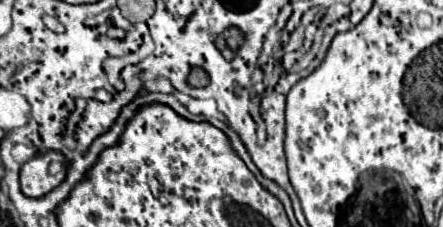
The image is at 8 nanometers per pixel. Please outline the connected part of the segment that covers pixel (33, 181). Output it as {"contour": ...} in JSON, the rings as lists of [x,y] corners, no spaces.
{"contour":[[[56,151],[34,155],[20,169],[20,189],[26,197],[42,197],[66,177],[66,159]]]}

